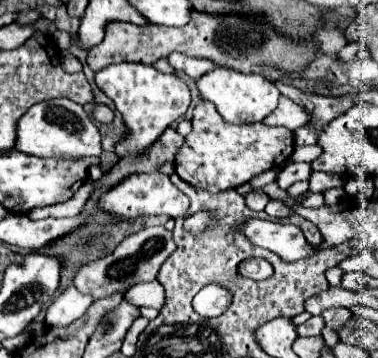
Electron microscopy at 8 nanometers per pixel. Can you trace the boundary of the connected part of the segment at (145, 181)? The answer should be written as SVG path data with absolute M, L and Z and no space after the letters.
M152 173L152 175L130 175L130 177L126 177L120 185L110 189L100 199L100 207L114 213L114 215L120 215L120 217L136 217L136 215L178 217L178 215L186 215L186 211L190 207L190 201L180 189L176 189L170 183L168 175Z

